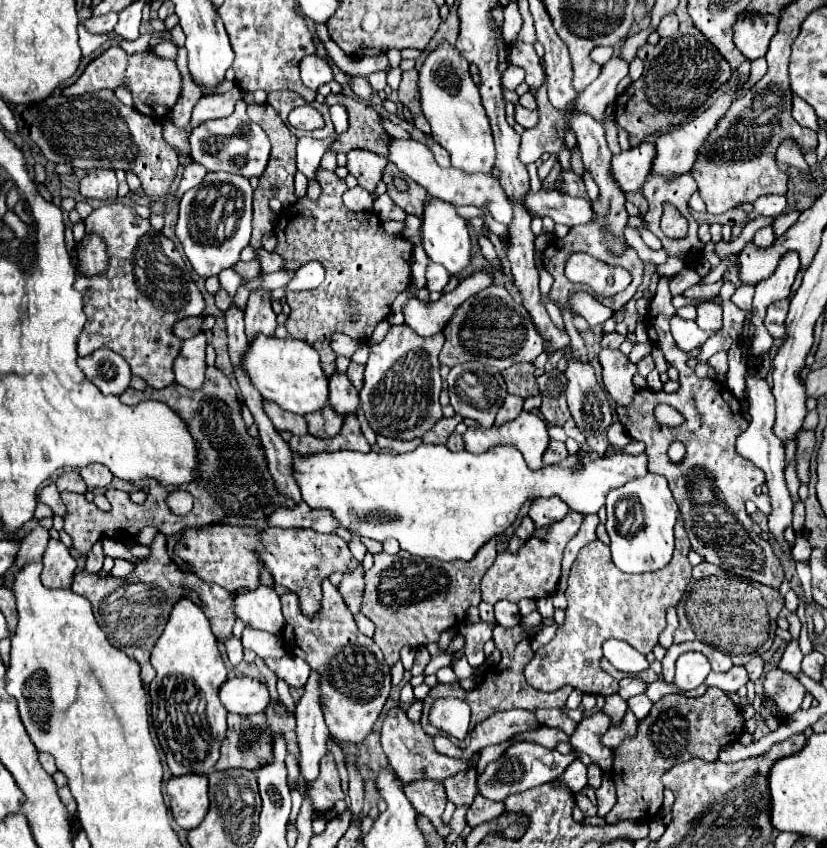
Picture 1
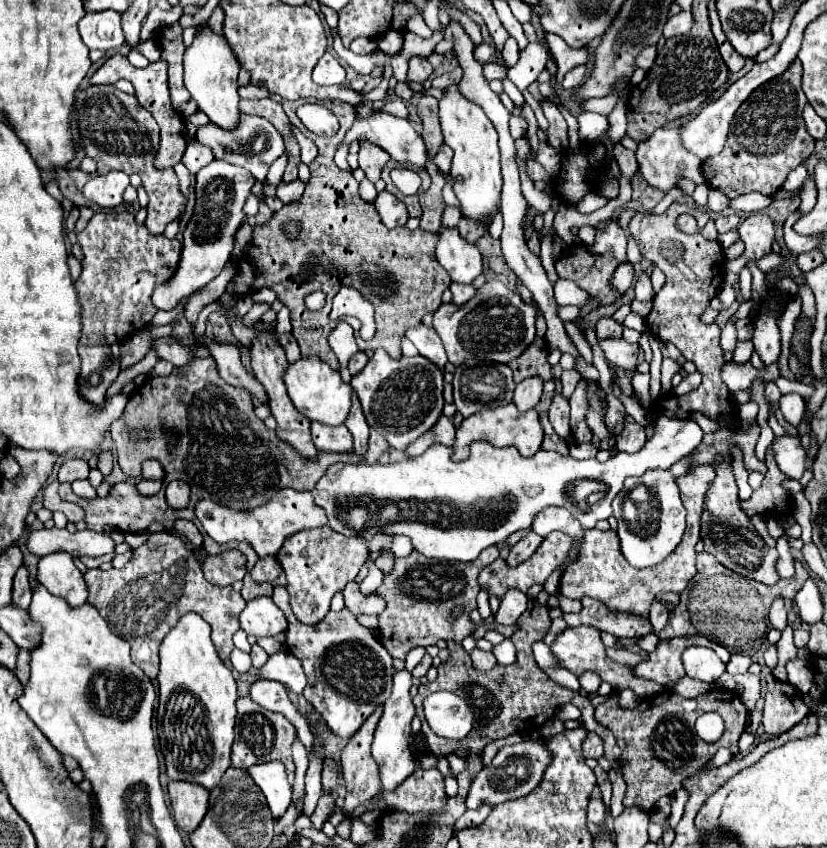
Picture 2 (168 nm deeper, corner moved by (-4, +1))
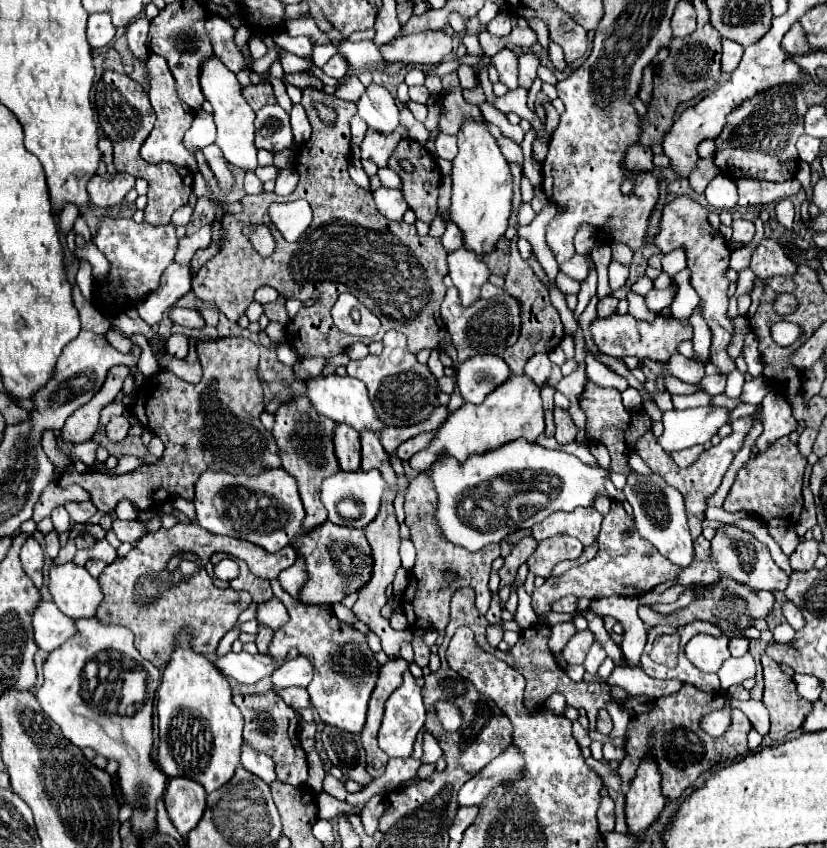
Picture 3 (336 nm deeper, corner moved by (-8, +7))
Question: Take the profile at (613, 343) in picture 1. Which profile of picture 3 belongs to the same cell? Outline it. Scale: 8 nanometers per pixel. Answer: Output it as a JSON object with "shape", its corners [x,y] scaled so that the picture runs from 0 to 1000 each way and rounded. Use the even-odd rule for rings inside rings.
{"shape":[[[740,347],[733,349],[733,351],[726,351],[726,356],[723,356],[723,361],[721,361],[723,375],[730,375],[730,373],[735,373],[735,370],[742,370],[742,368],[745,368],[745,358],[747,358],[747,354],[745,354]]]}

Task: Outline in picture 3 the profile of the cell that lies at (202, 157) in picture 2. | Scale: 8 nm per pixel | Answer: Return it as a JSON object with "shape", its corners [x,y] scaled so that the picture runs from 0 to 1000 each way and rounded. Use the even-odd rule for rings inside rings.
{"shape":[[[239,130],[237,137],[235,137],[235,144],[232,144],[232,151],[225,158],[222,172],[230,179],[237,182],[244,175],[259,170],[259,163],[261,163],[261,149],[259,149],[256,134],[254,132],[247,132],[247,130]]]}

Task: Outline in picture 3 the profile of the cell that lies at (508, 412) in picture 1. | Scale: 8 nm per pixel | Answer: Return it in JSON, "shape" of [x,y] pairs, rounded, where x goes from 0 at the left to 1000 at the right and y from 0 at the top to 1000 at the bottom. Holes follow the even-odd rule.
{"shape":[[[646,417],[638,427],[636,427],[636,434],[634,434],[634,441],[638,441],[651,455],[658,455],[663,443],[665,443],[665,425],[663,425],[663,417]]]}

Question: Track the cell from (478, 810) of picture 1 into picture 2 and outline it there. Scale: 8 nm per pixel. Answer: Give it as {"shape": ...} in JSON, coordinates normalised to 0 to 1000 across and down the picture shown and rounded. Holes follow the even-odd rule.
{"shape":[[[583,948],[583,950],[576,953],[576,955],[563,955],[563,958],[551,967],[549,979],[568,976],[568,974],[580,974],[593,958],[595,958],[595,950],[590,950],[590,948]]]}

